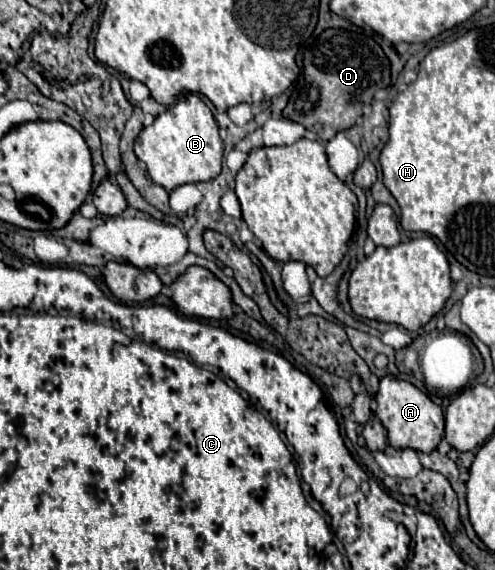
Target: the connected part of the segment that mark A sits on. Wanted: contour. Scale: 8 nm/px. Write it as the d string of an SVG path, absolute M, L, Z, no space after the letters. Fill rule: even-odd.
M385 375L379 383L379 391L375 395L377 409L375 415L387 429L389 445L395 449L415 449L421 453L431 453L437 449L443 439L443 409L435 405L421 389L417 389L409 381L401 381L393 375Z

